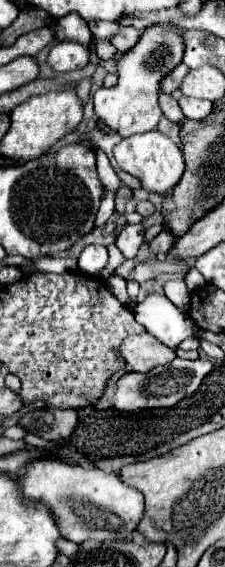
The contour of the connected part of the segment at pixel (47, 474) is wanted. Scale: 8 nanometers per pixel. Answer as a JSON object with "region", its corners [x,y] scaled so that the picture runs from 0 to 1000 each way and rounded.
{"region":[[[151,811],[151,818],[116,825],[116,836],[89,840],[89,854],[107,878],[196,882],[196,889],[222,892],[222,899],[258,914],[276,942],[338,959],[364,959],[373,952],[427,952],[427,956],[560,952],[604,938],[613,921],[631,917],[640,907],[640,871],[622,871],[622,864],[596,864],[587,857],[560,857],[560,850],[542,850],[524,836],[507,832],[480,836],[444,825],[364,825],[258,811]]]}

